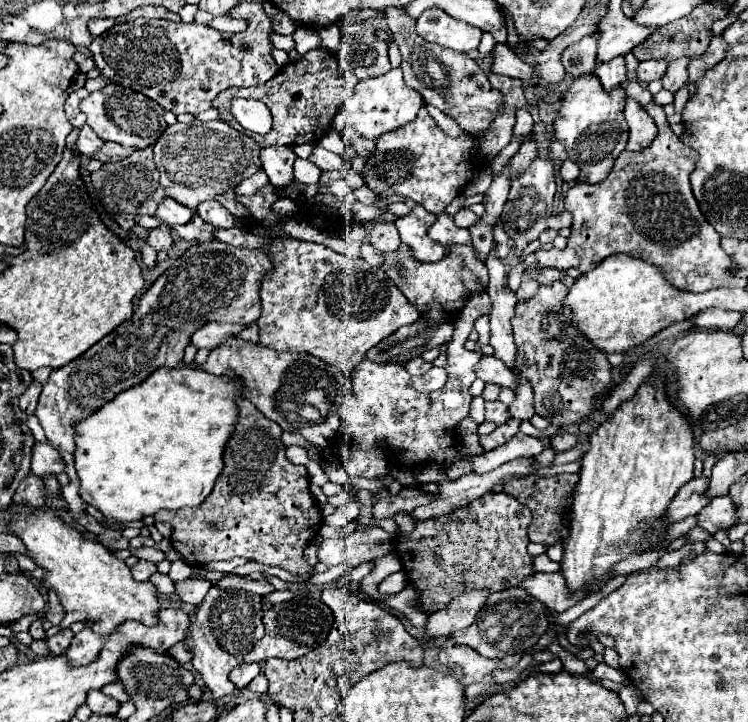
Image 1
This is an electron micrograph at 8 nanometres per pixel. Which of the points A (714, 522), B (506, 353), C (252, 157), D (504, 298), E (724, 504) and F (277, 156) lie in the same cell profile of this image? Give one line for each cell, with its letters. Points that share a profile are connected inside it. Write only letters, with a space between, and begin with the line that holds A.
A E
B D
C
F

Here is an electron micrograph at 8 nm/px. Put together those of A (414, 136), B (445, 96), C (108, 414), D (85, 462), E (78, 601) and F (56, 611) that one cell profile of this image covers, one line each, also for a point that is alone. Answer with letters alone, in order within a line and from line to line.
A
B
C D
E
F

